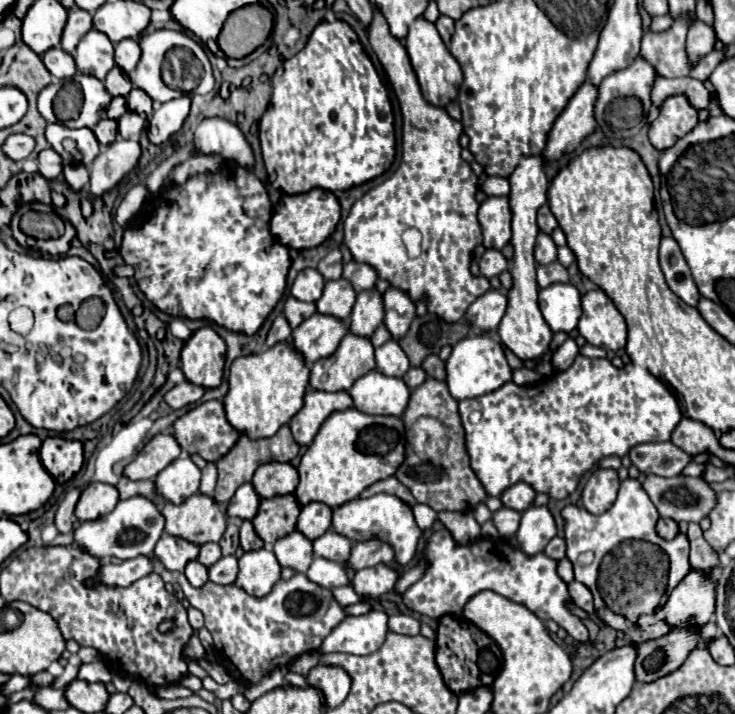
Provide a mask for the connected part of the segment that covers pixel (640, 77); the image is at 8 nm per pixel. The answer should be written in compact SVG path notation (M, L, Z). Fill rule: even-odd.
M638 57L630 67L608 75L598 85L598 99L596 99L594 115L596 117L602 115L606 105L618 97L636 97L642 103L644 113L648 113L648 109L652 107L650 89L654 83L654 75L656 75L654 67L642 57Z

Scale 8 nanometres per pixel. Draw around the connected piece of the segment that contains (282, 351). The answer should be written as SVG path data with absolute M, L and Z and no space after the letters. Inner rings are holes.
M290 341L278 343L260 355L234 359L228 375L228 393L224 397L228 423L252 439L272 437L280 425L286 425L302 409L308 375L304 357L292 349Z

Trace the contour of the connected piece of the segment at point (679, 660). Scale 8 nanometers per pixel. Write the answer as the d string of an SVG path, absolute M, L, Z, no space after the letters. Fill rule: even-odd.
M674 629L670 631L668 635L656 639L656 641L646 641L642 645L636 645L636 665L634 665L634 673L636 673L636 681L642 681L642 683L650 683L666 673L672 673L676 671L688 657L688 653L700 643L702 635L700 633L692 633L692 629ZM656 649L664 649L666 651L666 663L654 671L654 673L648 673L644 671L642 663L648 655L652 655Z

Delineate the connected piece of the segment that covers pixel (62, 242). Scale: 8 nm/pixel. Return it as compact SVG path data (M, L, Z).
M64 221L65 232L60 239L37 240L36 249L48 255L66 255L71 246L71 241L76 236L76 230L69 221Z

